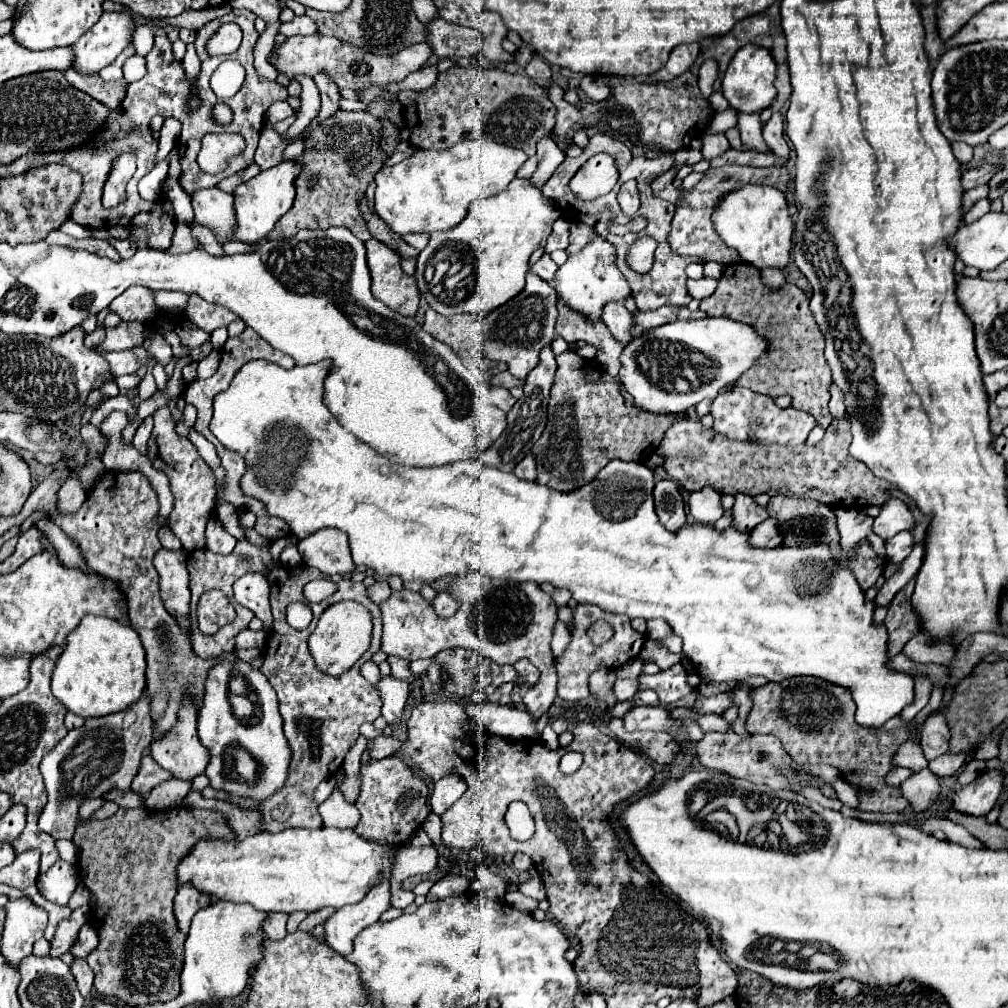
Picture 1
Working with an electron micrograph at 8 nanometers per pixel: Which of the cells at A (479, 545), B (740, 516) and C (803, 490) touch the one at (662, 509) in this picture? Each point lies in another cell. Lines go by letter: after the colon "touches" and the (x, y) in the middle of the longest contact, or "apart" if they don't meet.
A: touches (658, 516)
B: apart
C: touches (674, 481)

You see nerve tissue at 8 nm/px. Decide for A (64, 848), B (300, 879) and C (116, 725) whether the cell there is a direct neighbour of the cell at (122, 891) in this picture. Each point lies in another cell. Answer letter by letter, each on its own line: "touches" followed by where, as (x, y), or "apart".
A: touches (78, 850)
B: touches (192, 849)
C: touches (74, 831)

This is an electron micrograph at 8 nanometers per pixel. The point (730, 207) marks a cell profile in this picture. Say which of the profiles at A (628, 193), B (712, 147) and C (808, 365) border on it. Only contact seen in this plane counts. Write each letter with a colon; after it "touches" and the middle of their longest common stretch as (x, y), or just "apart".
A: apart
B: apart
C: touches (750, 264)

